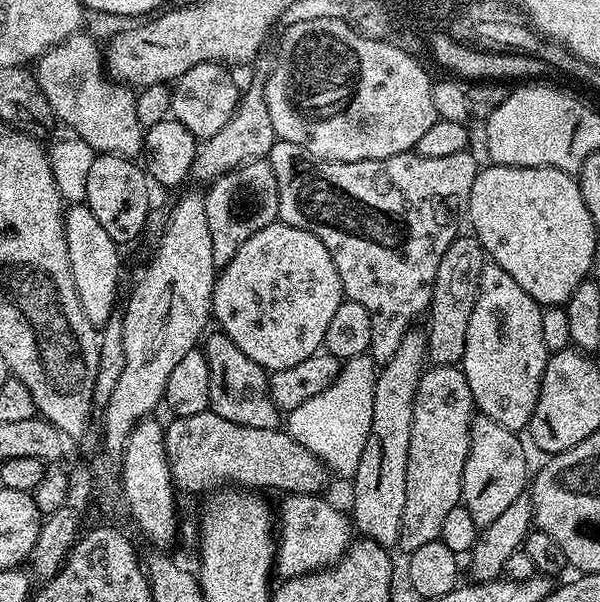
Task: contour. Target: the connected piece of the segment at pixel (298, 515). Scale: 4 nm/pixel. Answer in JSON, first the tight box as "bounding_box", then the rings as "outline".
{"bounding_box":[274,494,353,580],"outline":[[[288,494],[282,500],[283,503],[277,506],[277,549],[275,552],[275,565],[274,569],[277,571],[278,577],[280,574],[280,579],[286,580],[289,578],[300,578],[302,574],[312,574],[315,570],[326,570],[328,566],[335,565],[340,558],[346,554],[347,550],[350,549],[353,543],[353,522],[350,517],[347,518],[334,506],[331,502],[326,502],[326,497],[320,496],[318,494]]]}

